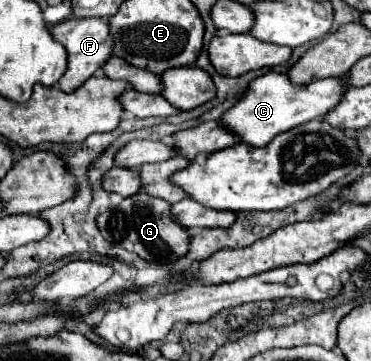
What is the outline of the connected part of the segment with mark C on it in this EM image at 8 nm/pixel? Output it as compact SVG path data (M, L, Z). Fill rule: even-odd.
M265 73L249 83L249 89L241 101L237 101L223 117L223 125L241 137L241 141L255 145L255 147L265 147L271 139L277 135L299 127L301 123L325 117L329 111L333 111L343 95L347 93L349 85L343 77L327 77L313 81L309 85L295 85L285 73Z

